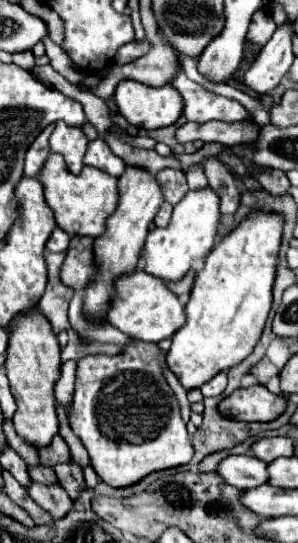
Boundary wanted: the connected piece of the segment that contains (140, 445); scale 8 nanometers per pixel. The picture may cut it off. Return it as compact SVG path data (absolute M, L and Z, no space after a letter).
M139 340L127 346L125 354L121 356L95 354L85 356L77 362L75 396L71 404L71 428L87 448L91 466L97 476L113 488L133 486L151 472L177 468L189 464L189 460L193 458L191 438L187 434L185 422L181 420L177 398L163 378L163 368L167 368L165 352L161 352L157 344L145 344Z

